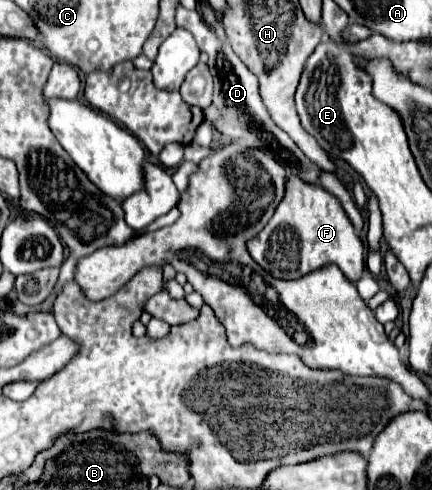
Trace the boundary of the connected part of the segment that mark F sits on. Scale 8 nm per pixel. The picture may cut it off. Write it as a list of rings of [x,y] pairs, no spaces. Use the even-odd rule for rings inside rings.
[[[288,176],[286,196],[278,204],[268,224],[248,240],[250,256],[274,278],[296,280],[326,264],[336,264],[350,282],[356,282],[364,272],[364,246],[354,232],[352,222],[342,210],[336,196],[320,188],[318,184],[300,182],[296,176]]]

